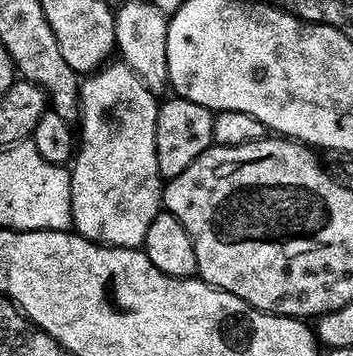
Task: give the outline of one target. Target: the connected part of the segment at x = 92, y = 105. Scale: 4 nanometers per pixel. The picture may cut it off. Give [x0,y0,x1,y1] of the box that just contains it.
[70,60,164,249]

